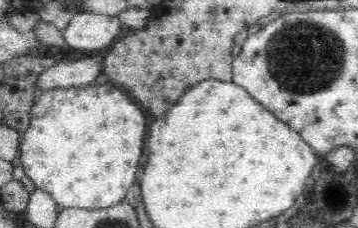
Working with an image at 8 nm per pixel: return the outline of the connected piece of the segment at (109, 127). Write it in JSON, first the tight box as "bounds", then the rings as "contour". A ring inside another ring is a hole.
{"bounds":[19,83,147,208],"contour":[[[111,83],[84,86],[55,86],[39,90],[29,109],[29,126],[21,134],[19,163],[33,183],[51,193],[65,208],[108,208],[127,195],[137,183],[139,159],[145,151],[147,119],[137,101],[127,91]]]}

